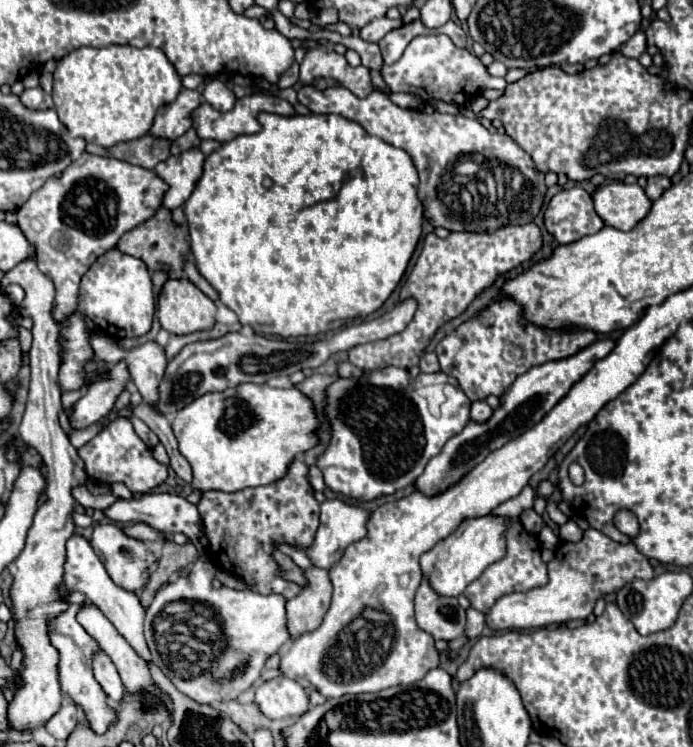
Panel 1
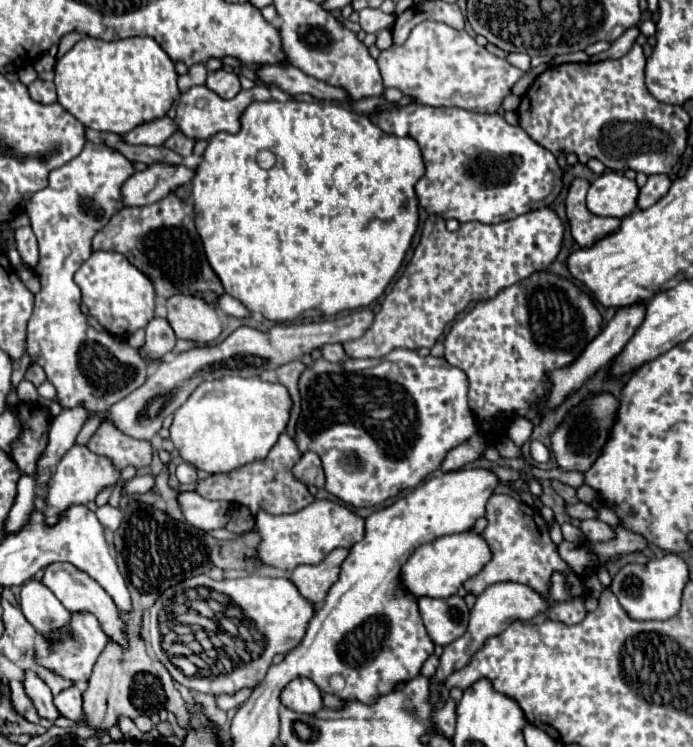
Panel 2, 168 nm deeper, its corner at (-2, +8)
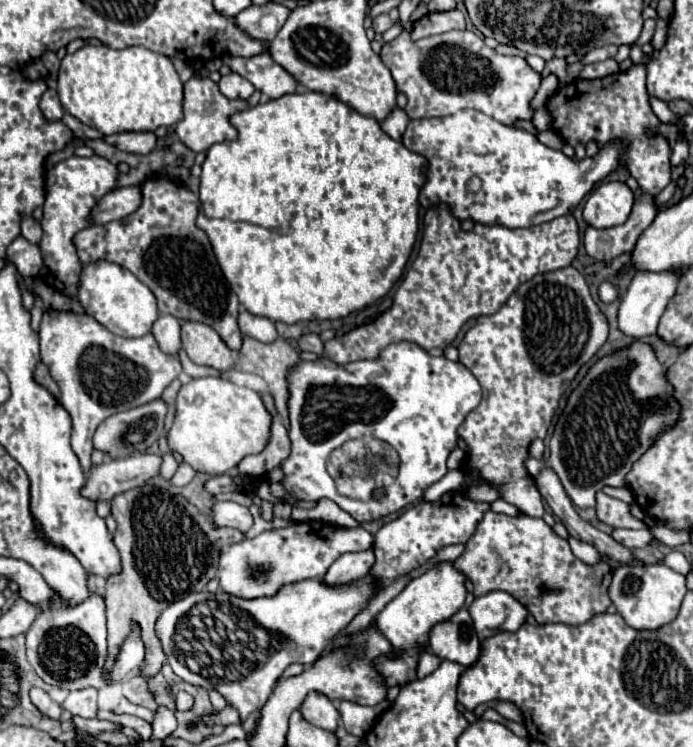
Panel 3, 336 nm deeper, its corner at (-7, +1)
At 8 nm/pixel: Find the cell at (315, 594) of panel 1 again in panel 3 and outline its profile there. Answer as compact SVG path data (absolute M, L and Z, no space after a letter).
M366 549L366 551L358 551L358 553L344 553L328 569L324 581L328 585L352 583L352 581L368 575L370 569L372 569L372 565L374 565L374 561L376 561L374 549Z

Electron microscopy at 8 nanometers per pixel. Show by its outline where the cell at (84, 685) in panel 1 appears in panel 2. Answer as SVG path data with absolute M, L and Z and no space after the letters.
M25 582L21 588L21 612L27 622L45 638L57 628L71 624L71 612L41 582Z

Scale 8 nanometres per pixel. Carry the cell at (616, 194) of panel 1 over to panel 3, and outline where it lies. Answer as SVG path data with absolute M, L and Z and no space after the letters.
M610 181L602 183L590 193L582 217L590 227L608 229L622 225L628 219L632 205L634 205L634 193L626 187L626 183Z

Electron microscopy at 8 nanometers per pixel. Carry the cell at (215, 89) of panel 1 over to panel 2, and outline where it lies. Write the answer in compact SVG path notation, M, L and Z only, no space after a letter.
M217 70L217 72L211 72L207 76L207 84L205 84L209 90L213 90L219 98L235 98L237 92L241 90L241 84L239 84L239 78L237 74L233 72L227 72L227 70Z

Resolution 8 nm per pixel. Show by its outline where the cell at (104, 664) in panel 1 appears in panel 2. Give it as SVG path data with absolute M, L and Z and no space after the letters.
M71 614L71 624L53 632L53 636L49 636L49 656L37 654L37 664L53 670L55 674L59 674L71 682L79 682L79 680L87 682L91 678L93 664L105 650L107 642L109 642L109 638L101 630L97 618L93 614Z

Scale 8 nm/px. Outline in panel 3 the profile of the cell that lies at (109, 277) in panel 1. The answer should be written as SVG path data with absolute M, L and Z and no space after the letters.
M96 261L82 267L76 299L88 315L120 337L142 337L150 333L154 321L158 319L156 297L152 291L134 273L110 261Z

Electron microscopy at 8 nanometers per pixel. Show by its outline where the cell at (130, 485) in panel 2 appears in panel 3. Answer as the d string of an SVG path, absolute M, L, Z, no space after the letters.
M183 463L178 465L178 469L176 471L176 475L170 479L174 485L178 485L178 487L184 487L184 485L188 485L190 481L192 481L192 477L196 475L196 471L188 465L188 463Z

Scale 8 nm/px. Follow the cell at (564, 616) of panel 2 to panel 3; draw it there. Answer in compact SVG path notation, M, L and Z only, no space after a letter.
M486 511L476 533L466 541L462 555L454 567L474 583L474 595L494 589L510 593L520 601L538 623L580 625L612 603L608 587L612 583L612 567L606 559L596 565L582 563L570 549L568 541L558 537L542 519L528 515L508 517Z

